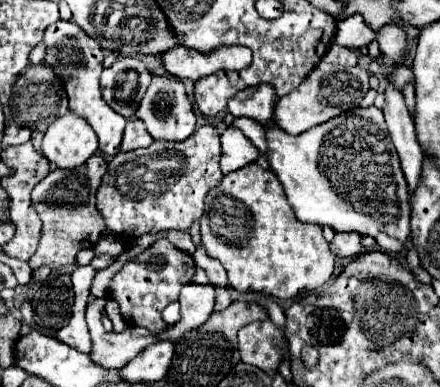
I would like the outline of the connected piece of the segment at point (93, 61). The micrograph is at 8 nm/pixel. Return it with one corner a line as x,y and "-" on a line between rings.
57,21
57,23
49,25
45,29
43,43
47,45
43,65
53,69
57,73
57,77
63,81
63,87
69,97
69,109
73,113
77,113
79,117
83,117
95,129
95,133
99,137
99,149
103,151
103,155
107,155
107,157
117,155
127,119
123,115
111,111
111,107
107,105
107,101
101,95
99,75
103,71
103,49
79,25
75,25
71,21

